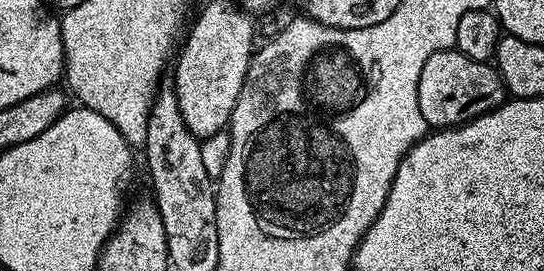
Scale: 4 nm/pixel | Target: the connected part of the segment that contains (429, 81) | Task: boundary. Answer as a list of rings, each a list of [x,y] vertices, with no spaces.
[[[455,48],[434,52],[434,56],[422,64],[422,76],[418,80],[418,108],[422,108],[422,116],[429,127],[443,128],[473,122],[478,116],[499,108],[504,101],[504,81],[495,65],[470,60],[470,56]]]

